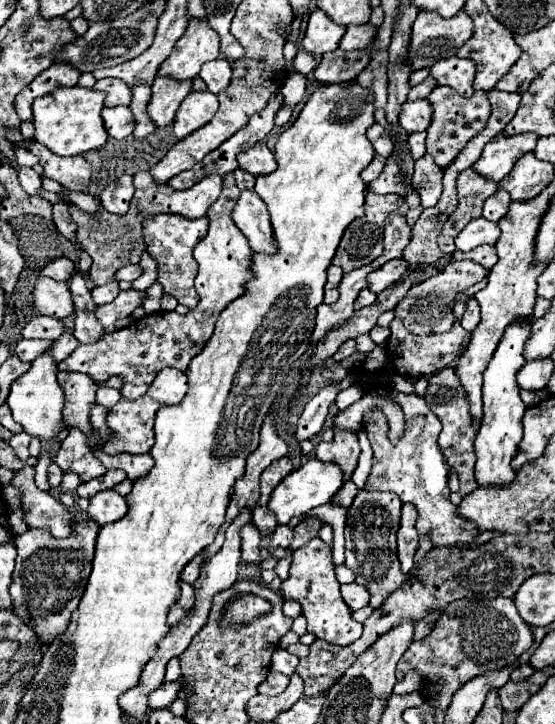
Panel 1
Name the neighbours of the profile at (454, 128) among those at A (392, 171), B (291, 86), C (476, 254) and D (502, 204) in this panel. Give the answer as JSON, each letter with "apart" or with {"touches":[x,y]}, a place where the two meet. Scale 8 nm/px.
{"A":"apart","B":"apart","C":"apart","D":"apart"}

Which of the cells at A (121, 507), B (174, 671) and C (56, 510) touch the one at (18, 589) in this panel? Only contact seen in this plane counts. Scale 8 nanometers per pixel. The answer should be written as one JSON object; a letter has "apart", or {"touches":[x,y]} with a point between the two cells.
{"A":{"touches":[93,520]},"B":"apart","C":{"touches":[51,533]}}

